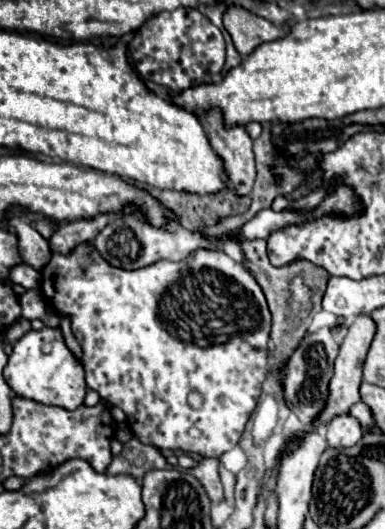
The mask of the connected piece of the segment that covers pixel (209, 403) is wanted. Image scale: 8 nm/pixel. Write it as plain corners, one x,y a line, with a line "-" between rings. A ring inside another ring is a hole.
85,243
73,249
69,255
61,255
61,253
51,255
49,263
41,269
41,293
59,315
67,315
71,319
71,331
83,349
83,367
85,367
87,387
97,391
103,401
119,407
127,415
127,423
139,441
153,445
157,449
181,449
185,453
197,453
203,457
219,457
221,453
233,449
239,443
239,437
257,405
257,399
261,395
261,385
267,375
267,339
271,329
271,313
267,309
267,301
261,287
257,285
253,275
247,273
237,261
227,257
223,251
201,249
189,255
189,259
179,263
161,259
149,267
127,271
127,269
109,265
99,255
93,243
-
191,391
199,391
205,397
205,403
201,409
189,407
187,395

